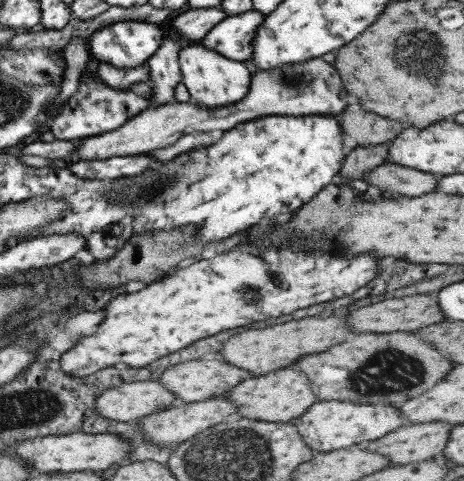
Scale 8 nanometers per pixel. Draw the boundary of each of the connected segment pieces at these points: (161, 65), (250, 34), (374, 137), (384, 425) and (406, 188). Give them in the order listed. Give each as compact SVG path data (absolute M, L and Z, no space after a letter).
M168 36L162 39L162 43L157 47L154 54L146 60L149 66L151 80L151 103L149 107L157 108L161 104L173 101L173 90L176 84L181 82L181 70L178 66L178 52L183 47L182 41L177 37Z
M255 10L227 15L215 24L199 43L213 52L219 52L229 60L249 60L255 31L263 19L265 15Z
M350 100L342 112L343 116L339 121L341 132L350 136L357 146L367 147L386 141L392 142L405 128L405 125L401 126L395 120L366 112L361 109L357 100Z
M323 400L311 404L303 414L291 419L301 436L301 440L313 453L331 452L351 445L363 445L368 441L384 437L403 424L397 412L399 406L373 406L373 404L353 404L345 400Z
M386 160L367 173L369 180L361 183L361 187L375 185L378 190L392 195L421 196L432 193L437 188L438 176L433 173L391 164Z

